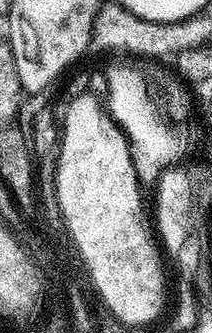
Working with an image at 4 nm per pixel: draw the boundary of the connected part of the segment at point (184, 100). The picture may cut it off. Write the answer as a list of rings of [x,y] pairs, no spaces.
[[[123,54],[106,65],[107,111],[130,144],[139,183],[143,187],[151,187],[165,170],[180,164],[191,151],[184,123],[195,113],[192,96],[179,76],[155,59]]]

